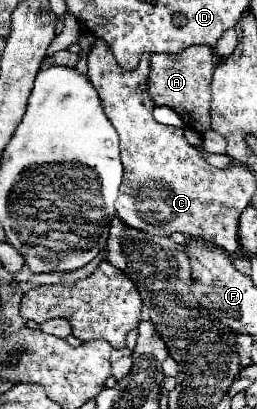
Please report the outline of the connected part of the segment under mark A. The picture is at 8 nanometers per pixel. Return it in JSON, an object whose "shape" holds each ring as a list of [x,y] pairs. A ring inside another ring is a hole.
{"shape":[[[187,47],[177,57],[167,53],[151,55],[150,73],[147,90],[153,95],[155,105],[171,107],[179,113],[179,117],[187,123],[187,127],[199,131],[203,147],[209,153],[225,153],[225,139],[211,129],[209,123],[209,101],[211,101],[211,77],[221,59],[215,55],[213,47]]]}

